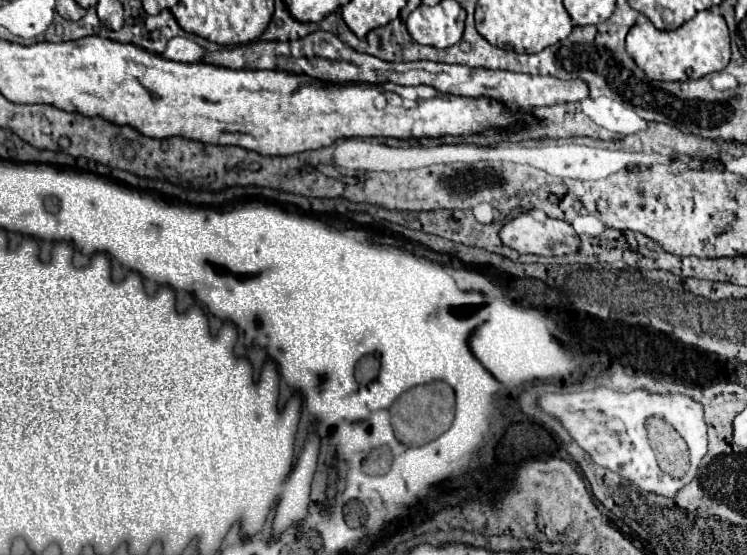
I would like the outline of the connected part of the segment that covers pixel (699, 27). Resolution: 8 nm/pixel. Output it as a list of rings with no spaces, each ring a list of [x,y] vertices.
[[[700,11],[674,31],[660,31],[650,21],[634,25],[626,37],[626,51],[634,63],[656,81],[692,81],[726,69],[730,61],[730,37],[718,11]]]

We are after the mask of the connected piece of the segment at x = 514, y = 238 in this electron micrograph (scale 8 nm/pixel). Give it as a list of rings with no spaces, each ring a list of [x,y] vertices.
[[[528,211],[510,219],[500,229],[504,245],[518,253],[534,255],[566,255],[578,251],[578,235],[570,223],[546,217],[544,221],[534,219]]]

